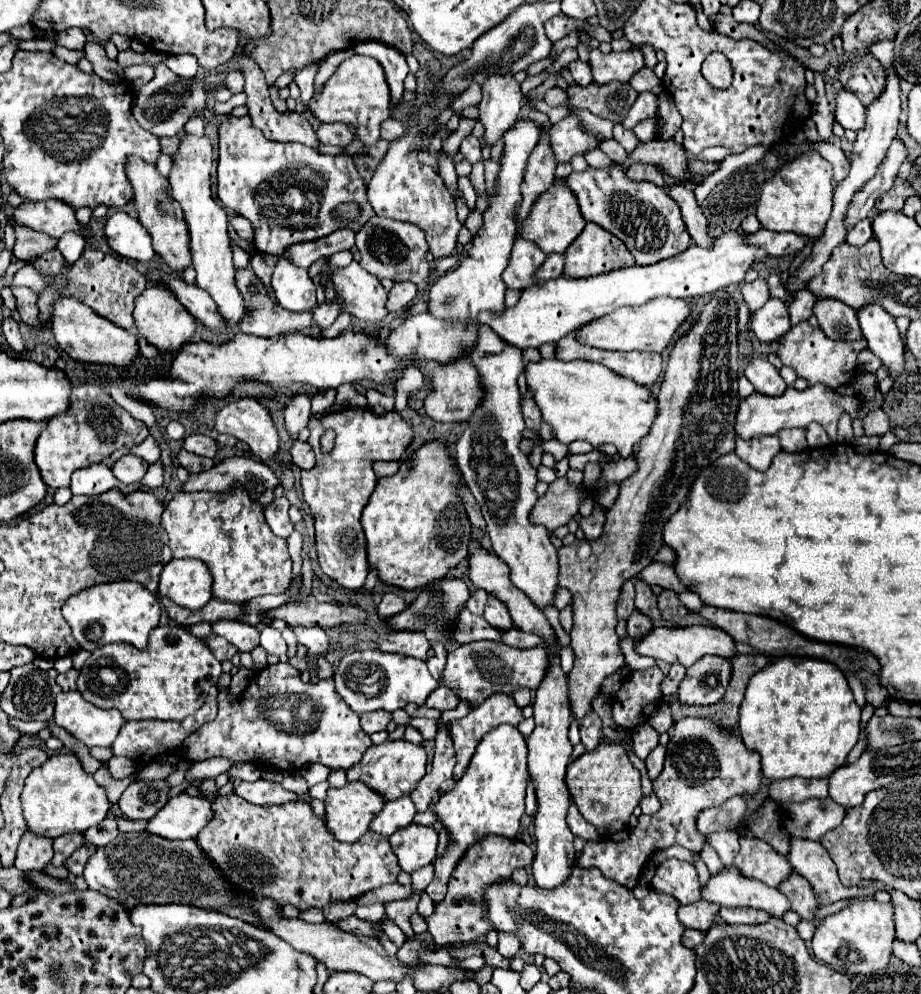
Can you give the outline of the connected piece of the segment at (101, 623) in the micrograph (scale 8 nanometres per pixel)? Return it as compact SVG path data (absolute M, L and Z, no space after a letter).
M118 580L80 590L66 600L62 612L80 648L94 652L110 642L128 642L140 650L146 648L148 634L158 626L162 610L158 598L148 588L132 580Z

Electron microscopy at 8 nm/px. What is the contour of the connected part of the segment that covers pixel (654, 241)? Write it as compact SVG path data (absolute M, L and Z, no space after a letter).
M620 166L574 172L568 176L566 186L576 194L582 216L620 238L634 256L636 264L656 264L688 248L690 236L682 224L680 208L664 192L664 188L658 188L652 182L632 182Z

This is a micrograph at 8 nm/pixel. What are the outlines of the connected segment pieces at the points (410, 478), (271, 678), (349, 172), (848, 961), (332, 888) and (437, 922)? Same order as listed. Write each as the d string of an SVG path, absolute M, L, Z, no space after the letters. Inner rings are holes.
M442 442L424 444L412 458L402 462L396 476L378 480L376 490L362 510L362 528L366 536L368 566L376 570L380 582L400 590L426 588L430 582L444 578L468 556L470 520L462 508L460 496L456 494L458 482L460 476L456 474L456 464Z
M278 662L274 666L266 666L258 676L254 676L244 690L242 698L236 704L230 704L228 690L218 694L218 716L198 728L182 748L182 756L188 760L208 760L214 756L224 756L234 762L252 762L266 770L282 770L292 772L300 770L306 764L324 764L330 770L348 770L354 766L366 748L372 746L370 736L360 728L360 718L352 712L346 702L338 696L334 688L334 680L320 680L318 684L304 684L296 668L286 662Z
M250 116L226 118L218 126L218 134L218 198L226 208L252 222L254 246L258 252L280 256L290 244L318 240L338 228L358 232L374 216L366 196L366 184L352 156L330 156L302 144L270 142L250 124ZM346 200L354 200L362 208L360 218L354 222L332 218L334 206Z
M856 898L840 912L820 920L812 938L816 960L846 974L874 974L884 970L892 956L894 940L894 906L880 904L874 898Z
M228 794L218 796L212 802L212 810L214 818L196 836L196 842L208 860L216 864L218 870L222 870L224 878L254 900L270 898L280 906L292 904L302 912L308 908L322 908L332 902L352 902L370 890L396 882L400 874L396 856L390 852L388 838L368 830L354 844L342 844L330 836L324 822L314 816L308 802L300 800L282 806L254 806L246 804L246 800L238 796Z
M488 836L472 848L460 860L448 882L448 894L442 904L436 904L434 914L428 918L428 932L436 946L444 944L472 944L484 942L486 934L494 930L494 924L486 920L486 900L484 894L492 884L500 884L512 876L516 868L528 868L534 860L534 850L522 840L506 840L498 836Z

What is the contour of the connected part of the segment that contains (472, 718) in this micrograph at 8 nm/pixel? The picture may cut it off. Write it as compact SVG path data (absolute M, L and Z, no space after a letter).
M494 694L486 698L478 708L470 710L468 716L450 724L450 736L458 758L454 766L454 780L460 780L466 772L464 768L470 764L470 758L474 756L482 736L504 722L518 726L522 722L522 710L516 706L512 696Z

